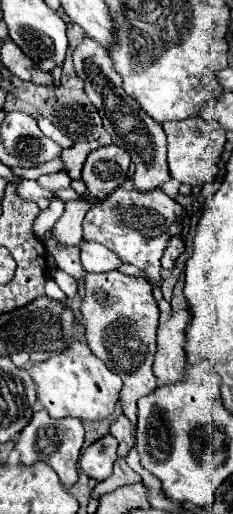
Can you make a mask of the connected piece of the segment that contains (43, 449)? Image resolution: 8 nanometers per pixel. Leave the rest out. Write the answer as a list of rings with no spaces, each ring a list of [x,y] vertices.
[[[44,409],[36,411],[30,419],[30,423],[20,431],[20,437],[16,441],[16,449],[20,451],[20,461],[24,465],[32,465],[36,461],[48,463],[60,477],[62,485],[70,489],[78,481],[78,457],[84,443],[84,425],[76,417],[64,417],[64,419],[52,419]]]

